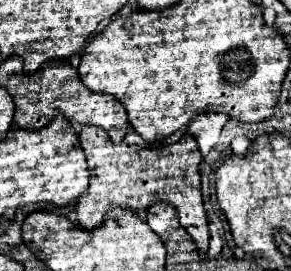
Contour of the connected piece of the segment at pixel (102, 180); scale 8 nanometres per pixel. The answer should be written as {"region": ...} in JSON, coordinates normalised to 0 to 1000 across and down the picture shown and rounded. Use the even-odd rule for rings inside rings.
{"region":[[[289,461],[275,483],[275,528],[302,587],[309,690],[268,727],[261,786],[282,845],[330,845],[378,764],[447,764],[460,779],[509,771],[529,742],[577,742],[619,786],[619,823],[680,904],[687,941],[715,926],[715,801],[687,712],[687,594],[694,572],[674,542],[674,513],[639,487],[605,528],[557,550],[447,542],[433,528],[392,535],[357,476]],[[564,587],[564,594],[557,594]]]}

